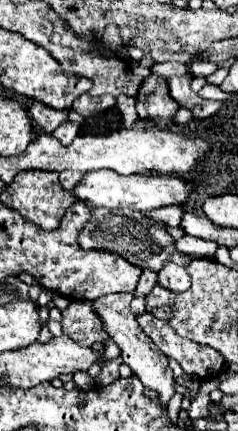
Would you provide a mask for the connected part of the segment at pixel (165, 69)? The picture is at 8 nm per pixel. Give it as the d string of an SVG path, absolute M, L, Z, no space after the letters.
M168 61L164 64L157 63L150 68L151 73L157 74L165 79L172 76L183 76L188 70L189 67L187 64L176 61Z

